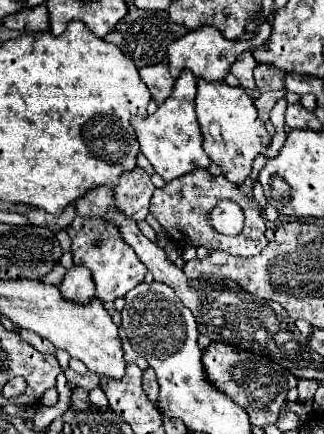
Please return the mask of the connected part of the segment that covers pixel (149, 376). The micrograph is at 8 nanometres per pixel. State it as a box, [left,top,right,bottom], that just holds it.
[144,368,160,408]

